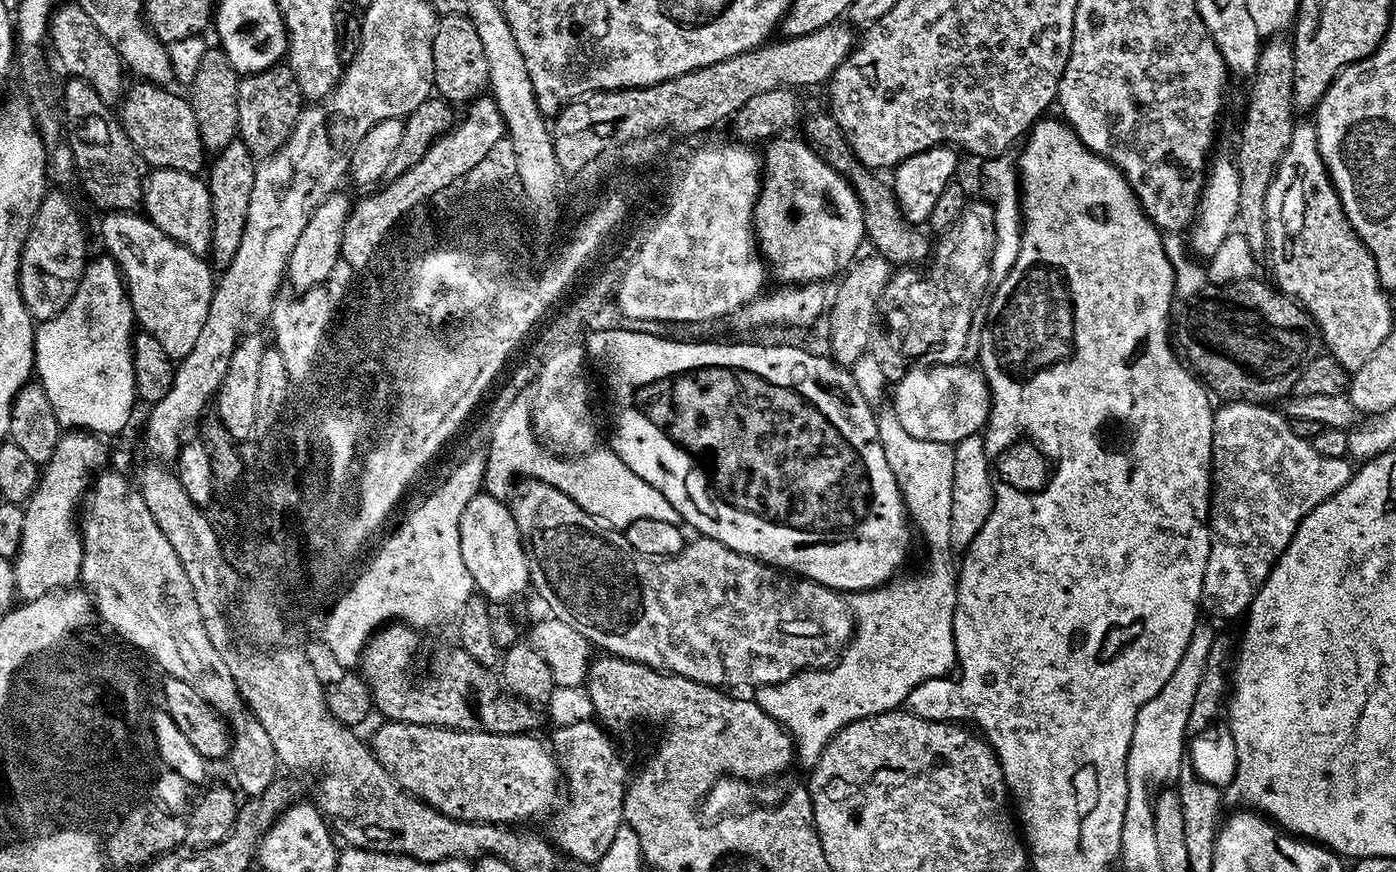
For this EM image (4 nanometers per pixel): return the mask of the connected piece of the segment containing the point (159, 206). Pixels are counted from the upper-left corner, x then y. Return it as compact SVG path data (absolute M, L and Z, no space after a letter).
M174 170L153 171L146 181L143 211L158 230L196 256L207 257L212 247L212 189L200 176Z

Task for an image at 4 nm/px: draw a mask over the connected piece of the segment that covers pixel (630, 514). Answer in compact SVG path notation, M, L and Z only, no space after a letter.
M599 448L588 457L579 457L576 461L564 460L562 467L560 491L569 493L576 505L589 517L606 520L620 530L627 530L642 520L654 520L679 527L683 525L682 516L671 499L636 476L613 449Z

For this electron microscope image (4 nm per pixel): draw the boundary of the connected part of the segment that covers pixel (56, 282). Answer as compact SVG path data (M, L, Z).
M54 188L44 197L21 256L18 283L28 313L40 324L53 320L71 304L90 258L84 220L73 200L64 192L67 191Z

